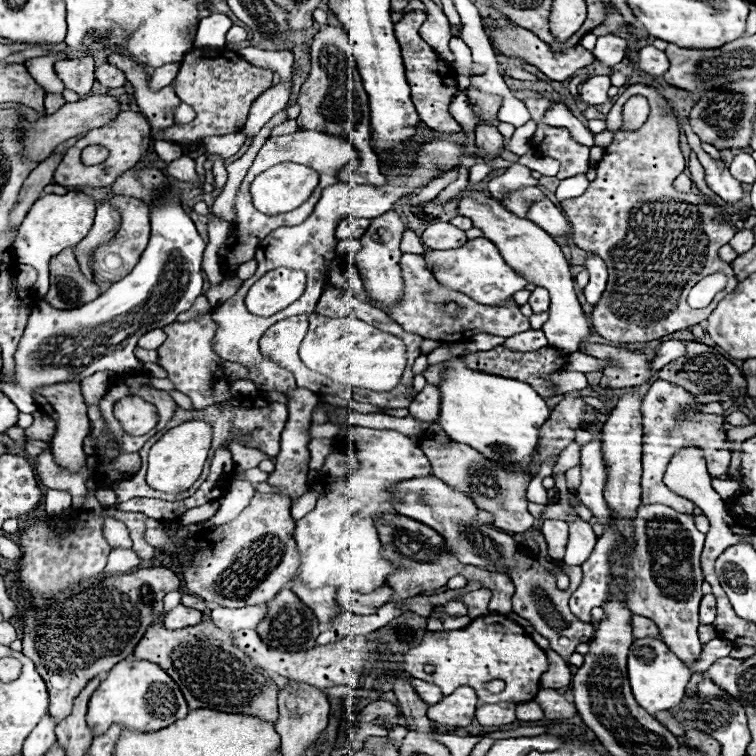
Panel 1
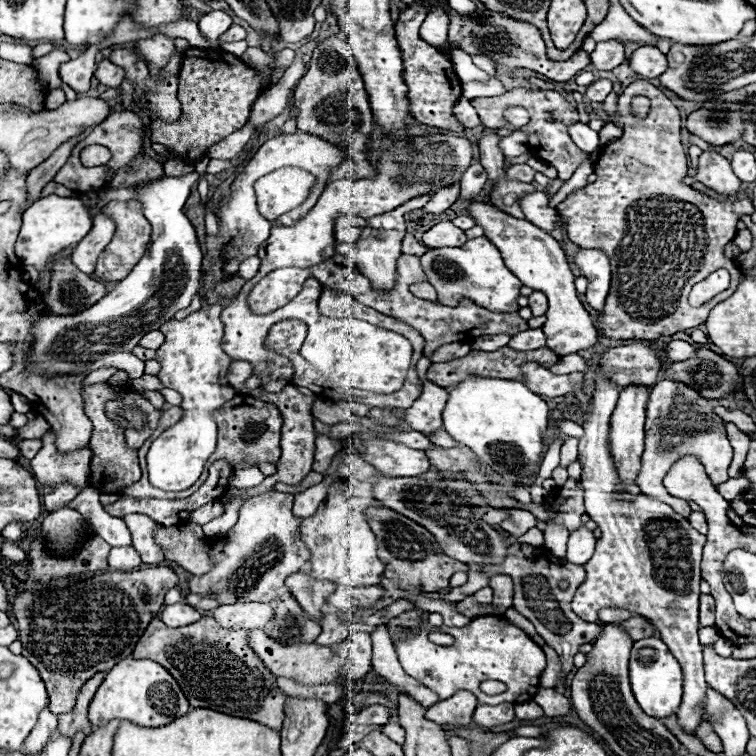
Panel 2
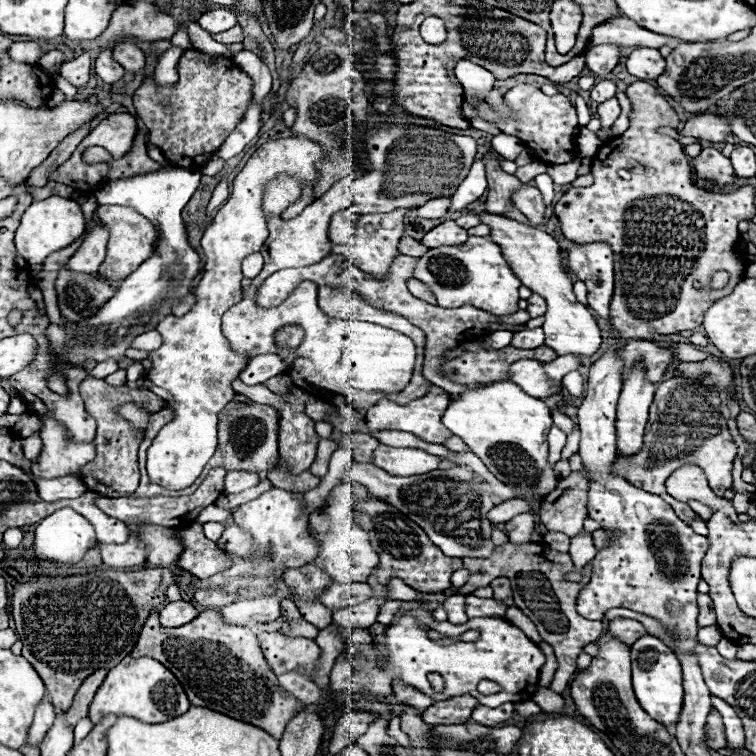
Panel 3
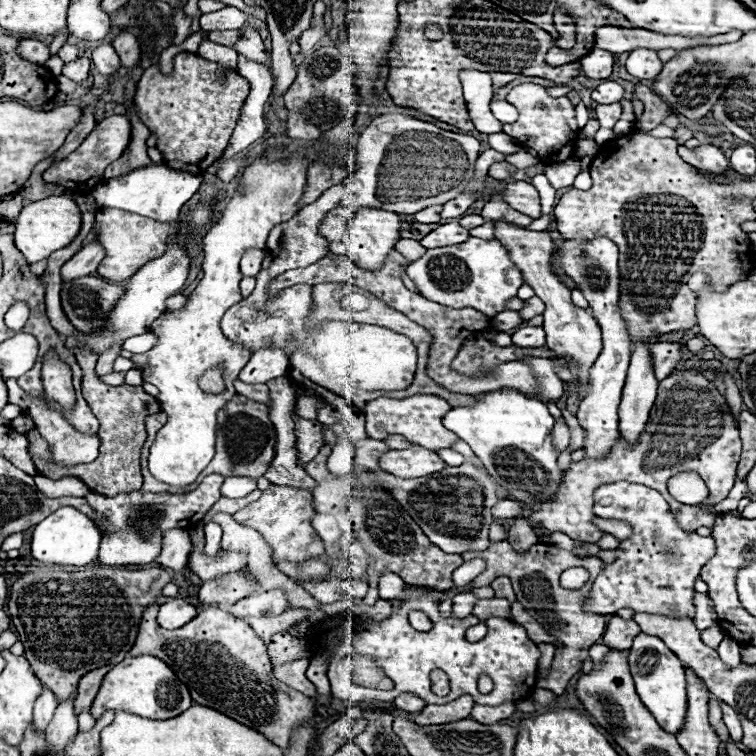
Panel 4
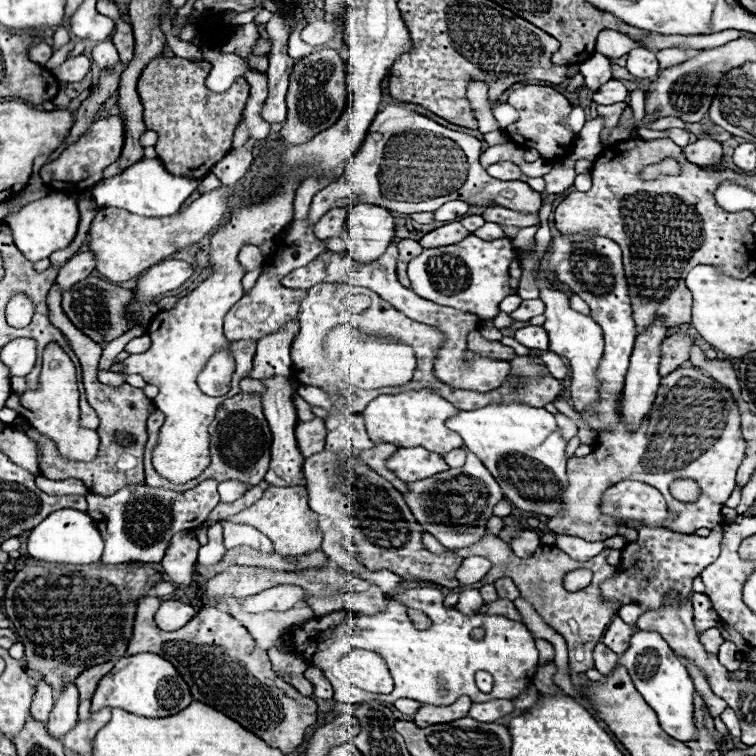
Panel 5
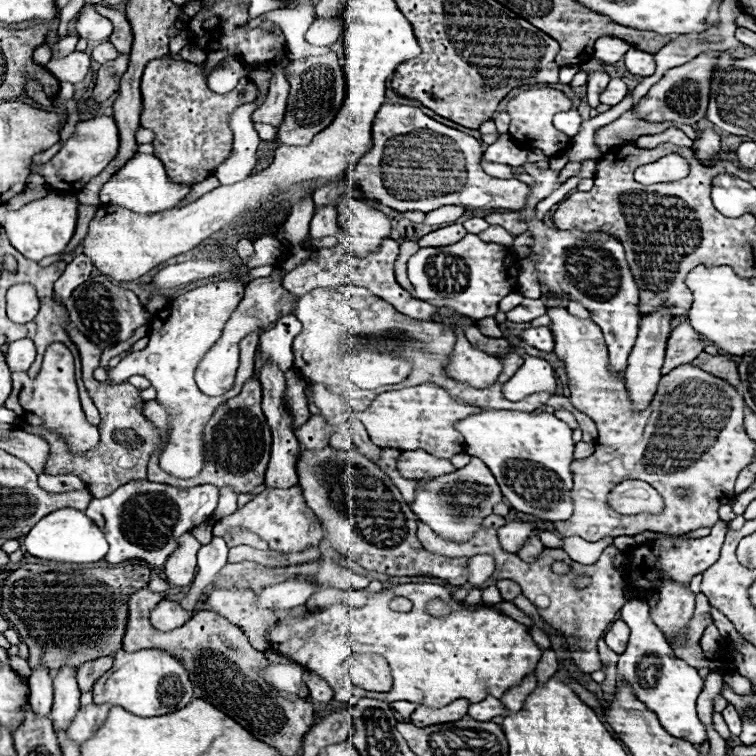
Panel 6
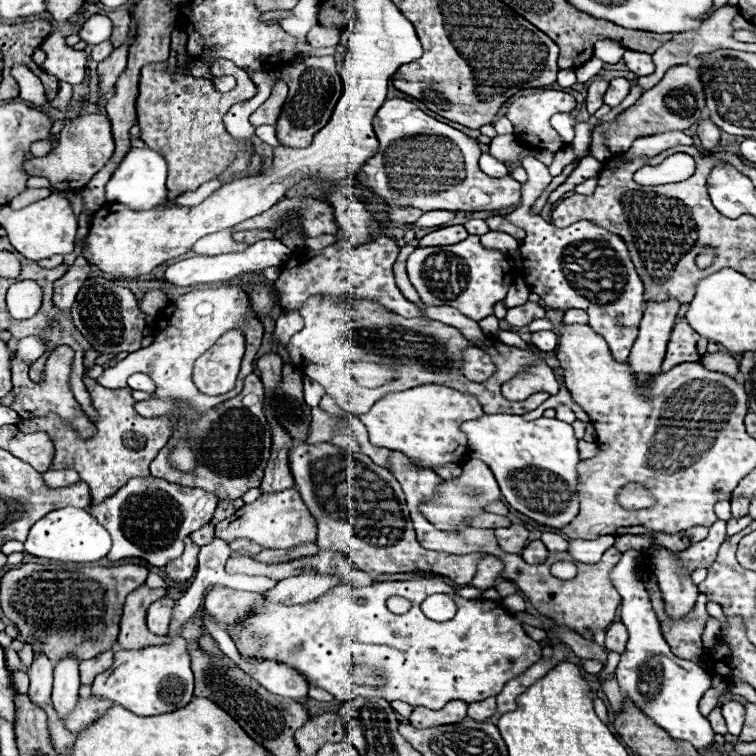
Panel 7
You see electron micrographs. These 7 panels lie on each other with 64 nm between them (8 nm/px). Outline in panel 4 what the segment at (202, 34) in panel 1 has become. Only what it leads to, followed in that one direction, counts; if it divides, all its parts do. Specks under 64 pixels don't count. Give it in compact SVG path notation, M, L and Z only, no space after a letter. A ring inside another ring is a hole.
M226 6L226 8L216 10L216 12L202 14L202 18L200 18L200 26L204 32L234 30L234 28L242 28L244 22L246 22L246 14L240 12L238 8L232 8L232 6Z

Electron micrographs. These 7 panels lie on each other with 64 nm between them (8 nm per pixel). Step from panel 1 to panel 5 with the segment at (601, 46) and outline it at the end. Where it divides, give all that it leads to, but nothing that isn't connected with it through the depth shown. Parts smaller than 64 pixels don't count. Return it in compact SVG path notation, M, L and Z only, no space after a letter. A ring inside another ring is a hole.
M594 52L588 60L584 60L584 64L580 64L580 74L584 74L586 86L592 92L596 92L602 84L606 84L612 78L610 60L600 56L600 52Z

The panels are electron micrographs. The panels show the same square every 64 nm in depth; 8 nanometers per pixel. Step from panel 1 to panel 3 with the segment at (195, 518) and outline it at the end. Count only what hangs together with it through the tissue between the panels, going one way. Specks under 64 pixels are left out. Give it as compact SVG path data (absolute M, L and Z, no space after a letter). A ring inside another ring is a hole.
M216 504L204 508L204 512L200 512L200 516L196 518L196 522L206 524L206 522L224 522L228 518L228 512Z

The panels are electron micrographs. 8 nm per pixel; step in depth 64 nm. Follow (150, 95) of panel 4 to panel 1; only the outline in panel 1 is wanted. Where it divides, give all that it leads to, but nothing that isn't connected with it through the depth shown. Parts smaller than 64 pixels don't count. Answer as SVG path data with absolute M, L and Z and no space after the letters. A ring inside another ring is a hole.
M228 48L212 50L190 50L182 64L180 72L172 82L176 96L190 104L196 110L196 118L190 124L174 124L172 128L158 134L156 140L166 140L174 144L200 144L204 136L224 136L240 132L252 102L272 86L272 72L248 64L240 54L230 52Z

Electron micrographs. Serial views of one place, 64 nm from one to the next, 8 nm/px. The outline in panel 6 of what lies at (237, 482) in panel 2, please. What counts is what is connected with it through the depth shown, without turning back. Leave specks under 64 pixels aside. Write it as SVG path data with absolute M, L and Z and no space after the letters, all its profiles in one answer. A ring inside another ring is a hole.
M222 488L220 490L220 502L218 502L218 508L216 508L216 518L220 520L222 516L228 516L236 510L236 492L232 492L232 488Z

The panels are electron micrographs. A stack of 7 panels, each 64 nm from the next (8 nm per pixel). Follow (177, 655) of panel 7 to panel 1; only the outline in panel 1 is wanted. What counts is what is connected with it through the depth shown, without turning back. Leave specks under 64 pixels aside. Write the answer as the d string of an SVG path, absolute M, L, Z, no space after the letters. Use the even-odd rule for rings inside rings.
M122 660L116 664L108 678L96 688L90 698L86 722L94 736L106 732L110 724L120 724L134 732L154 732L170 726L188 714L188 704L176 682L154 662L148 660Z

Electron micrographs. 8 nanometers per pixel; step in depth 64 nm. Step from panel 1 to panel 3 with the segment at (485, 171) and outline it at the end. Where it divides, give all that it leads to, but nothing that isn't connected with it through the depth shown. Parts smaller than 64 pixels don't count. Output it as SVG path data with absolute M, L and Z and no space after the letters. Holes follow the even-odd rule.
M482 160L474 162L468 176L462 180L462 184L458 186L458 190L452 196L452 206L450 212L458 212L464 210L468 204L472 204L474 200L478 200L486 190L486 174L484 174L484 164Z

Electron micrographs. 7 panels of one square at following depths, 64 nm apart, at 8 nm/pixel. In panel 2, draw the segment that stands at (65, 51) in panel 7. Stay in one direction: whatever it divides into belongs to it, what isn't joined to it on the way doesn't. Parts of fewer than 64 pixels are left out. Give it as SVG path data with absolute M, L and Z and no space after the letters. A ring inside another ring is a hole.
M90 48L82 56L62 62L60 64L60 78L76 92L88 92L94 70L96 70L96 60L94 60L94 50Z

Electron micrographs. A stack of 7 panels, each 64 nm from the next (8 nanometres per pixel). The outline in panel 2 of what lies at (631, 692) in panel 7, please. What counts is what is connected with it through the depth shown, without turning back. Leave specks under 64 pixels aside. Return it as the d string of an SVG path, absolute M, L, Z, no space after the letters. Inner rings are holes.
M642 638L634 642L632 654L630 654L630 682L640 708L648 716L666 718L678 710L682 700L684 674L680 670L678 660L670 654L668 646L660 638Z

